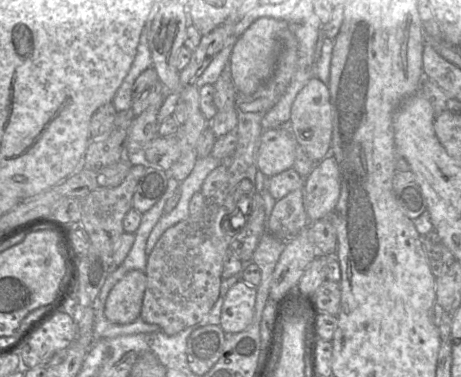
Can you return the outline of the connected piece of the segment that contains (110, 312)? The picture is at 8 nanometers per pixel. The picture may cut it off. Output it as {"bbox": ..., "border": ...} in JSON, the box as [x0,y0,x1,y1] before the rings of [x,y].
{"bbox":[104,271,147,324],"border":[[[143,271],[127,272],[111,288],[104,304],[104,315],[112,323],[127,324],[141,312],[147,278]]]}

